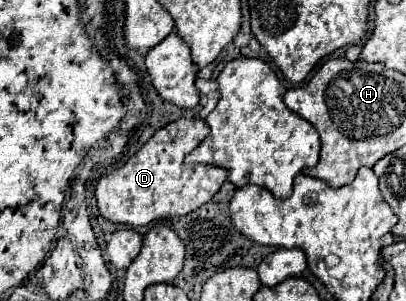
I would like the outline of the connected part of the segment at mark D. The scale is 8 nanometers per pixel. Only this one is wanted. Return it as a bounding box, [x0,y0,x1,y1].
[97,119,227,227]

